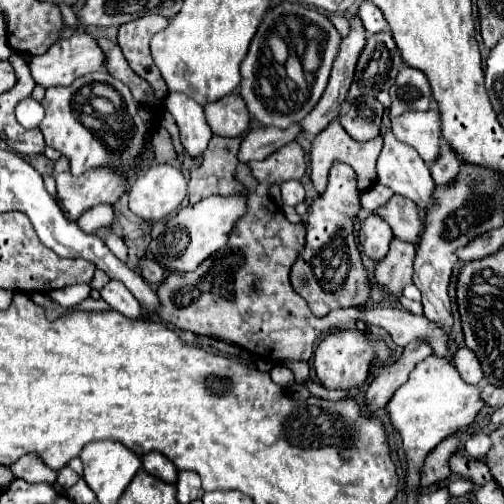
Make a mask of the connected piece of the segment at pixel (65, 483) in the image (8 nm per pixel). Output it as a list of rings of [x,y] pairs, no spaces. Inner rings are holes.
[[[67,465],[57,471],[57,483],[59,483],[63,489],[69,489],[73,483],[77,483],[77,479],[79,479],[79,475],[77,475],[71,467],[67,467]]]

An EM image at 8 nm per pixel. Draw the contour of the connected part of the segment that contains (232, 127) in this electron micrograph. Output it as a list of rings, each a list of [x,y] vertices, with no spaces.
[[[225,95],[215,103],[205,105],[205,117],[213,131],[219,137],[239,137],[249,125],[249,111],[241,95]]]

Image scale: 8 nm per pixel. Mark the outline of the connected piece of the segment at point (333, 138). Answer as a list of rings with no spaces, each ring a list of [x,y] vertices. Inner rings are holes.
[[[333,121],[327,129],[323,129],[311,143],[311,181],[313,187],[317,189],[317,193],[325,193],[327,187],[327,175],[329,175],[329,167],[333,165],[333,161],[341,161],[347,163],[349,167],[355,167],[355,175],[357,175],[357,189],[369,189],[375,181],[377,181],[377,171],[375,171],[375,163],[377,157],[381,153],[381,139],[373,139],[373,141],[351,141],[351,137],[345,133],[345,129],[341,127],[339,121]]]

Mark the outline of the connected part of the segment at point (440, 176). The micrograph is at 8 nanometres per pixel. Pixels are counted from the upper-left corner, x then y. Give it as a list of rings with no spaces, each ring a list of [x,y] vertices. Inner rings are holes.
[[[441,141],[441,159],[437,159],[437,163],[433,163],[431,169],[431,177],[435,181],[437,187],[443,187],[443,185],[453,185],[457,181],[457,175],[459,175],[459,165],[457,163],[457,155],[453,155],[453,151],[449,151],[447,143]]]

